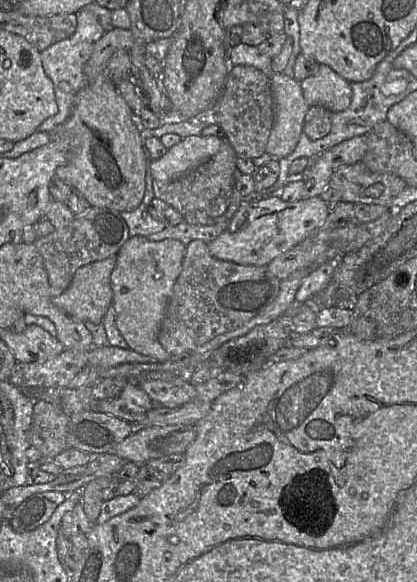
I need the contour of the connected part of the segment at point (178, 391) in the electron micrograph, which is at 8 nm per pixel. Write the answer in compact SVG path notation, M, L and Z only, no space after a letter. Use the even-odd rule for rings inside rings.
M183 378L173 381L146 380L138 385L154 404L175 408L196 398L195 386Z

